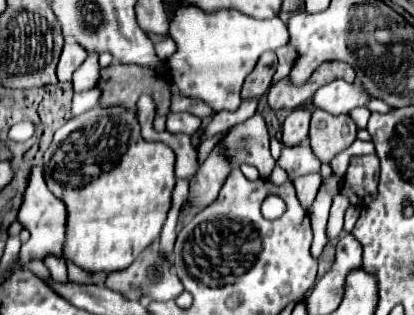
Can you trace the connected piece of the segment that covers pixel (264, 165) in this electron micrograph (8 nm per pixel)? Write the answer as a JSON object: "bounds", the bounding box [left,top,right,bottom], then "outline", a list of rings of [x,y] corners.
{"bounds":[217,113,275,179],"outline":[[[255,113],[243,123],[229,127],[227,135],[217,145],[227,145],[235,153],[235,167],[249,163],[257,167],[259,175],[267,179],[275,167],[275,159],[269,151],[269,133],[261,113]]]}

